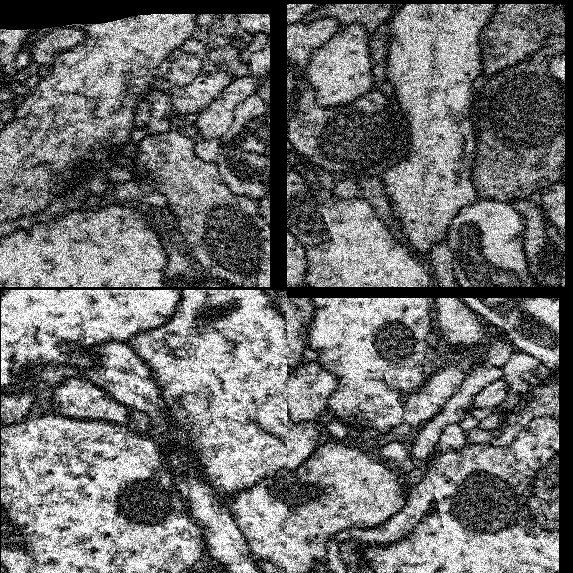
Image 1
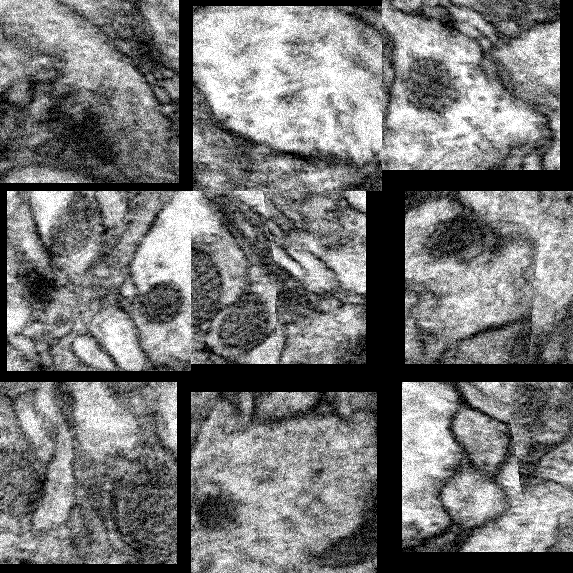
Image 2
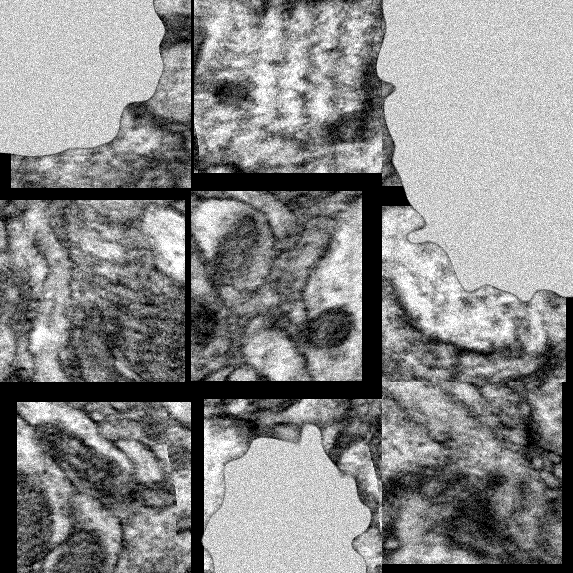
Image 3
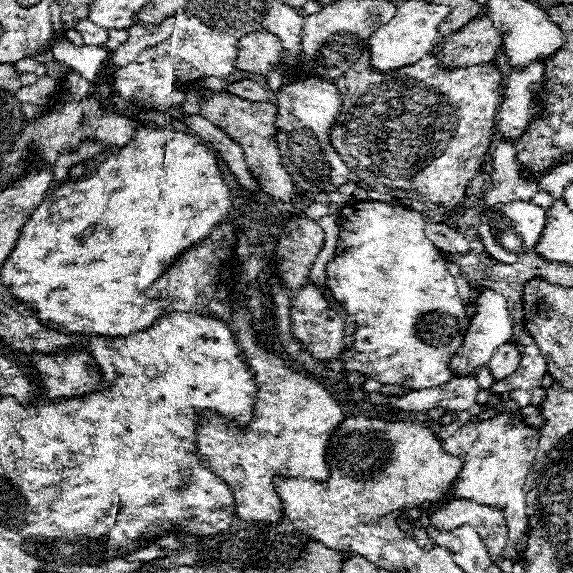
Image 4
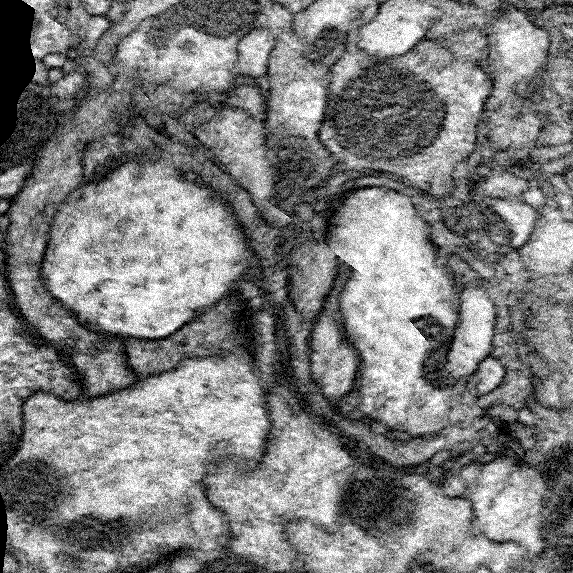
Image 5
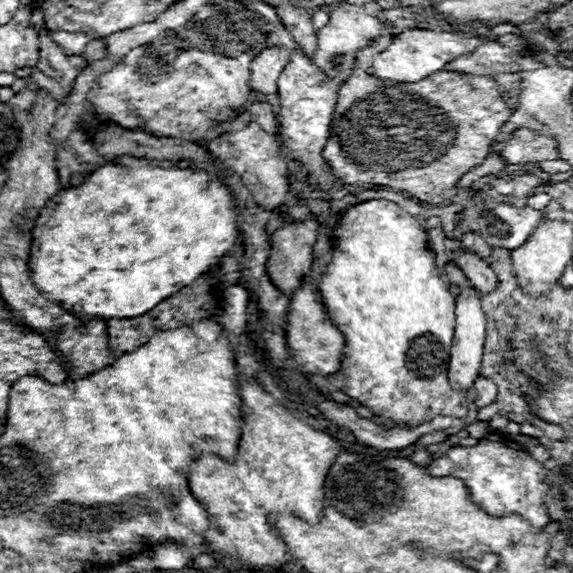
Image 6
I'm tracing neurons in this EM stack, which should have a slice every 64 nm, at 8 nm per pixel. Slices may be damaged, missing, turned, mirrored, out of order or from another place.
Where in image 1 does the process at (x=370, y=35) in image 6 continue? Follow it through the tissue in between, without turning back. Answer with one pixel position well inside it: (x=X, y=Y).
(x=260, y=148)

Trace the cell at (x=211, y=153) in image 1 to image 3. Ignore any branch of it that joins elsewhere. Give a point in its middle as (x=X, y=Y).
(x=160, y=499)

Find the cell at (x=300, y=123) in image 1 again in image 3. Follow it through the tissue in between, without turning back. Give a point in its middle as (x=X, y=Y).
(x=168, y=340)

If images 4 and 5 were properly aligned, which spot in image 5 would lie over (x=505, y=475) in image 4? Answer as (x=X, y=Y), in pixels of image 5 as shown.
(x=515, y=513)

